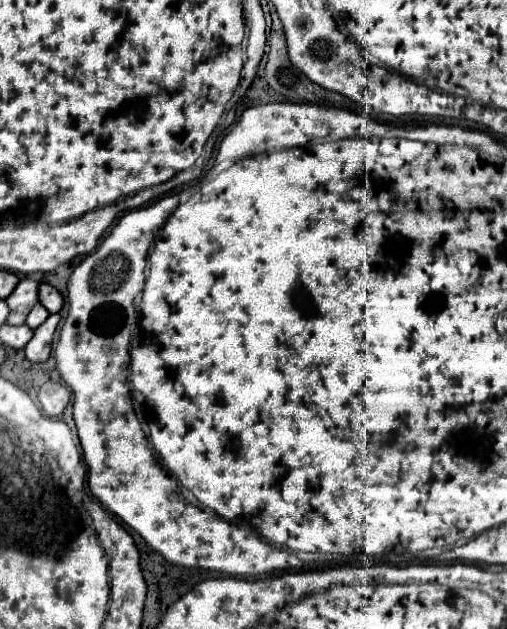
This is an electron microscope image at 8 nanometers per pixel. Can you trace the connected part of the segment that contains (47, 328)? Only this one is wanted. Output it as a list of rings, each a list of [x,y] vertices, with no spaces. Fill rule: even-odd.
[[[50,315],[38,329],[34,329],[34,337],[30,343],[24,347],[26,357],[34,363],[46,361],[50,357],[50,345],[52,345],[52,335],[56,331],[56,325],[60,321],[60,315]]]

